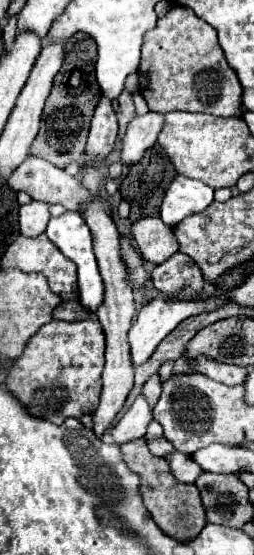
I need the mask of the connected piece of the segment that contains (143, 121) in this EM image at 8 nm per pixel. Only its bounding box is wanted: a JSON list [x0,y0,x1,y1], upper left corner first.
[121,112,165,166]

